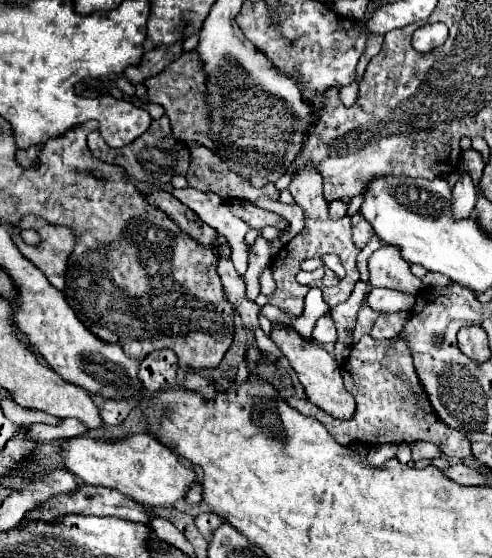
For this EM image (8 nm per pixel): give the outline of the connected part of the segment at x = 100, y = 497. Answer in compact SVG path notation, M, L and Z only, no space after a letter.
M80 486L74 494L62 494L62 496L54 496L56 498L56 506L54 502L48 502L32 512L26 514L28 520L34 520L34 518L40 518L44 522L50 522L58 516L64 516L64 514L94 514L94 516L116 516L116 518L122 518L122 520L132 520L132 522L138 522L138 524L148 524L152 522L152 518L156 516L154 510L146 508L146 506L140 506L138 502L134 502L132 498L112 490L112 488L96 488L96 486Z

